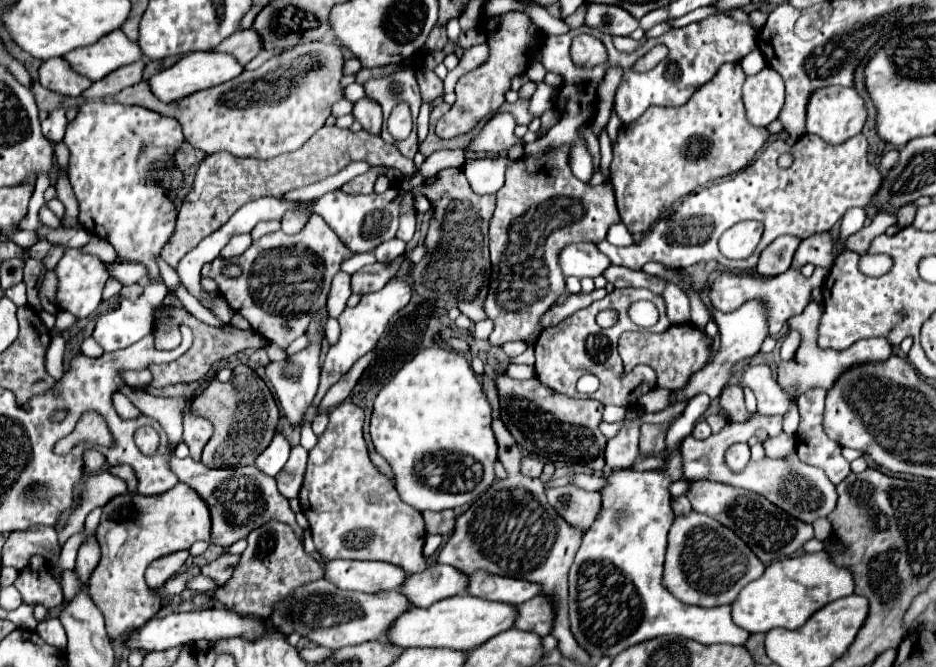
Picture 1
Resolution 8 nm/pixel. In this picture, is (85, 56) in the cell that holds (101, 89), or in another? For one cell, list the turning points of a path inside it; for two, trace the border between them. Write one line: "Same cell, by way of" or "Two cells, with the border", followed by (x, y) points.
Two cells, with the border (93, 82), (103, 79), (108, 73), (112, 73), (112, 71), (124, 65), (129, 65), (131, 62), (136, 62), (143, 58)

